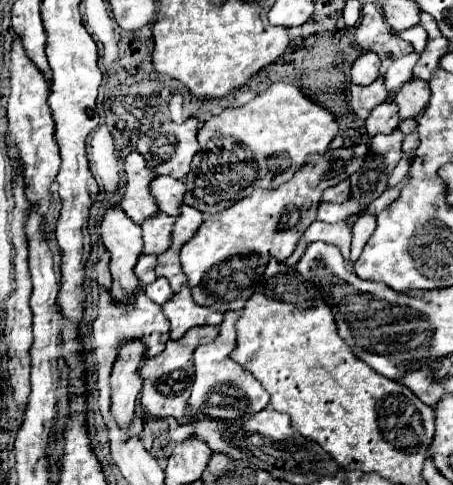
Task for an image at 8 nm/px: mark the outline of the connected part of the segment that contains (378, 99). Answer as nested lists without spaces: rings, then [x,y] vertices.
[[[380,75],[372,85],[368,87],[352,87],[350,89],[352,97],[352,107],[354,107],[354,113],[360,117],[360,119],[366,119],[370,115],[370,111],[380,105],[382,101],[386,101],[388,97],[388,91],[384,89],[384,75]]]

